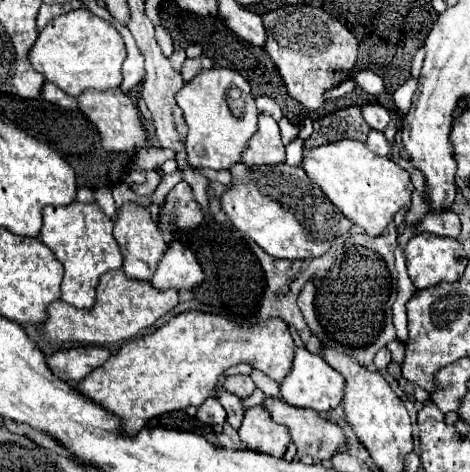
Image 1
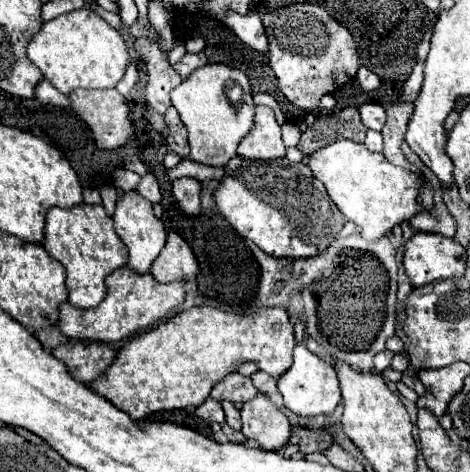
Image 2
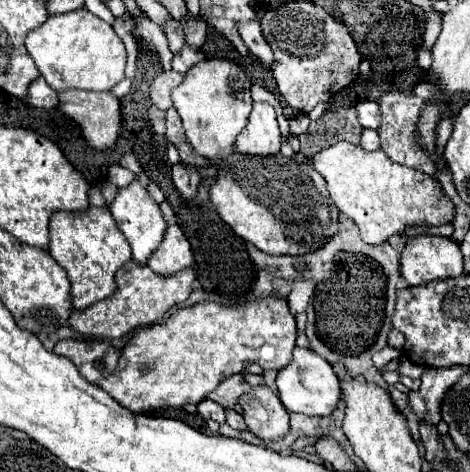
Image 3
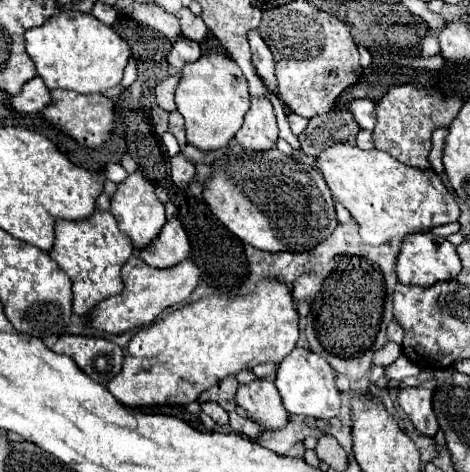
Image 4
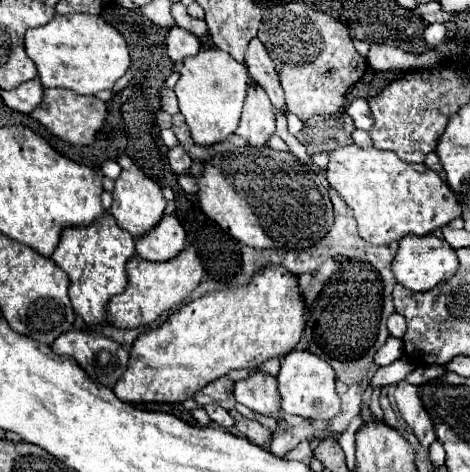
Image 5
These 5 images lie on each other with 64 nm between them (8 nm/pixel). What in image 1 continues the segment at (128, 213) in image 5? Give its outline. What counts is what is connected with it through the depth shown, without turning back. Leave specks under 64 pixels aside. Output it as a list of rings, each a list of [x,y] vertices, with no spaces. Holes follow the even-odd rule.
[[[124,204],[124,208],[118,210],[118,216],[114,220],[114,238],[124,256],[124,264],[122,264],[124,274],[132,280],[150,282],[158,268],[160,258],[164,256],[164,250],[168,248],[162,234],[156,228],[156,222],[150,218],[150,212],[138,204]]]

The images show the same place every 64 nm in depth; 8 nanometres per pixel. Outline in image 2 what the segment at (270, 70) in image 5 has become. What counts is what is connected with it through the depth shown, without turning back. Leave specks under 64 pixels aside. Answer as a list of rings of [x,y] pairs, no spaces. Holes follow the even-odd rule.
[[[228,10],[224,14],[224,24],[228,28],[234,30],[234,34],[250,48],[266,54],[268,52],[268,40],[264,34],[264,26],[262,20],[256,12],[248,12],[248,14],[238,14],[234,10]]]

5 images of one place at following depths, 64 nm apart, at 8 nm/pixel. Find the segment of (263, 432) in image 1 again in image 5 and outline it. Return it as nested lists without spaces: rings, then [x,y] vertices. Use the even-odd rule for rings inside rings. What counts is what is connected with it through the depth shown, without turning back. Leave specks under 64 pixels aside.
[[[254,372],[250,378],[236,382],[234,388],[234,396],[236,402],[248,406],[250,410],[268,416],[268,418],[276,418],[280,420],[280,394],[276,390],[276,378],[262,374],[262,372]]]

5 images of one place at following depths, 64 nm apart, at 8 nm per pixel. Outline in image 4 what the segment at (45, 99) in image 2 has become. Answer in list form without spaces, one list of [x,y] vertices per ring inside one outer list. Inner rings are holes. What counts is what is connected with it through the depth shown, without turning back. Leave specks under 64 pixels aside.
[[[36,76],[28,84],[24,84],[18,96],[12,96],[10,100],[18,112],[32,114],[32,112],[42,112],[52,102],[52,96],[50,96],[50,90],[44,86],[44,80]]]

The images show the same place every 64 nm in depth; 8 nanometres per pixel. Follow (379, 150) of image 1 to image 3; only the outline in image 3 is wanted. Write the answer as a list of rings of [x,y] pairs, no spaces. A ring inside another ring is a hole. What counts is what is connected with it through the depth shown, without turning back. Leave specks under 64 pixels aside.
[[[364,130],[360,146],[364,150],[378,150],[380,148],[380,136],[378,136],[378,132],[376,130]]]

